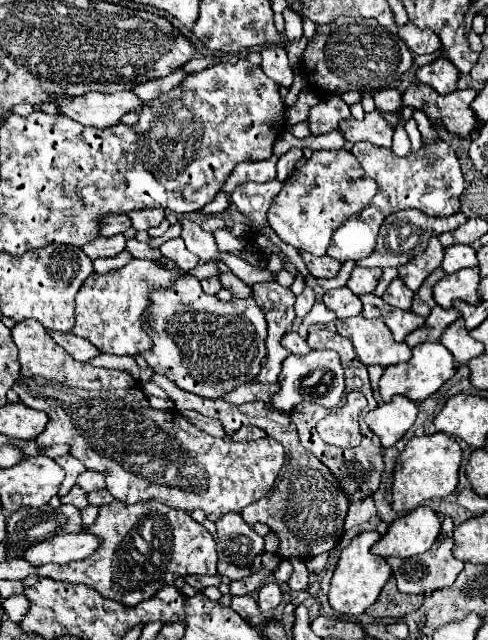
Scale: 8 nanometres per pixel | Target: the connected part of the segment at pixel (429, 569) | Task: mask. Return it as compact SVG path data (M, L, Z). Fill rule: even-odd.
M444 518L442 520L442 532L436 538L434 550L428 550L426 554L412 556L412 558L386 558L392 572L396 572L396 584L398 584L400 592L404 592L404 594L432 594L436 590L450 588L456 582L456 576L462 572L464 562L456 560L452 556L452 544L454 544L452 528L454 528L452 518Z

